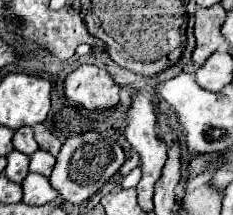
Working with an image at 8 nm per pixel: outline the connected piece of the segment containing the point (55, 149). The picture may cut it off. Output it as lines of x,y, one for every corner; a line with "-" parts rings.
43,130
39,134
35,134
35,142
39,144
41,150
47,150
49,154
57,156
59,154
59,148
61,148
61,142
49,132
49,130

